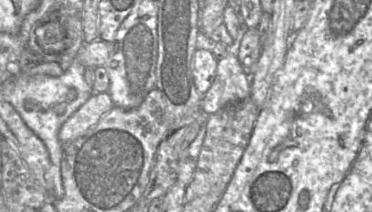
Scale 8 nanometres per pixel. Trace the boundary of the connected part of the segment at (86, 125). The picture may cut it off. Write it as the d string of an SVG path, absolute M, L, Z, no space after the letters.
M108 92L93 93L62 125L58 135L62 146L83 136L113 107L114 104Z

